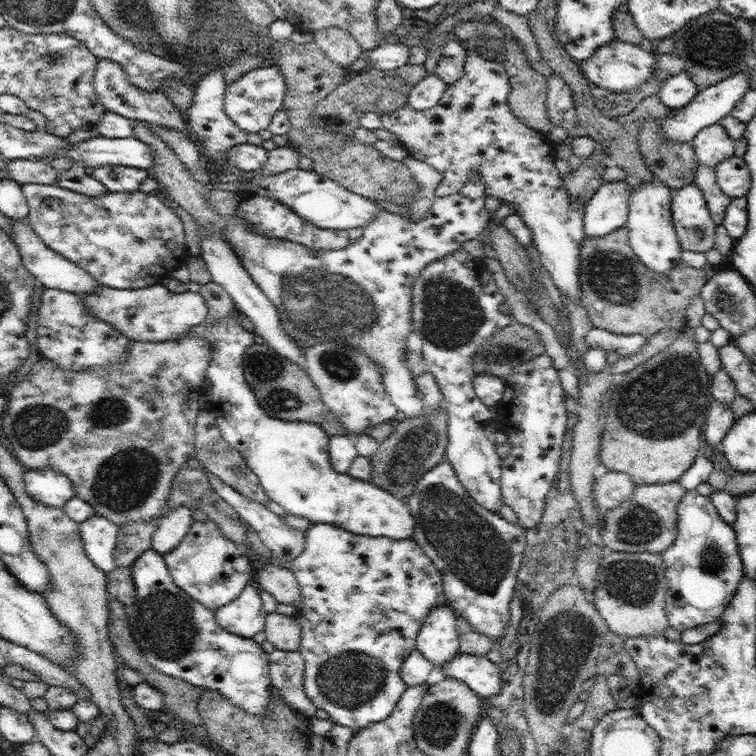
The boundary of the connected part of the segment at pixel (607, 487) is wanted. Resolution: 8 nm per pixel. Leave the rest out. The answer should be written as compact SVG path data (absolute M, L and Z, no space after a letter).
M608 471L594 480L594 501L600 513L608 513L634 494L638 484L626 472Z

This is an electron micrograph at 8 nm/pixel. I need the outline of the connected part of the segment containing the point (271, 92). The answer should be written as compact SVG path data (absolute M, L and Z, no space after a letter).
M269 63L267 66L244 74L233 84L226 86L224 109L226 115L242 130L248 133L258 133L260 130L266 130L274 114L283 109L286 92L285 77L282 71L276 64Z

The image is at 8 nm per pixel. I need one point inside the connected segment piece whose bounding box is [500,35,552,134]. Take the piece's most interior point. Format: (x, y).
(528, 94)

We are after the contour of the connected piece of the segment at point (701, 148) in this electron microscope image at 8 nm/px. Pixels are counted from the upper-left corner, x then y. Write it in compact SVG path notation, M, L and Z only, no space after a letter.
M720 122L703 128L692 140L698 163L715 168L734 155L734 141Z

